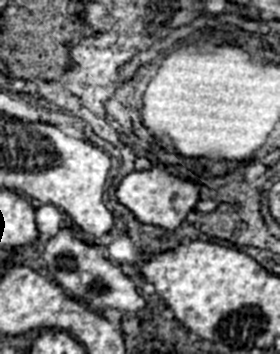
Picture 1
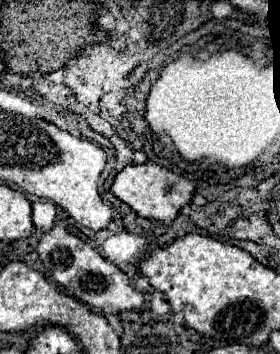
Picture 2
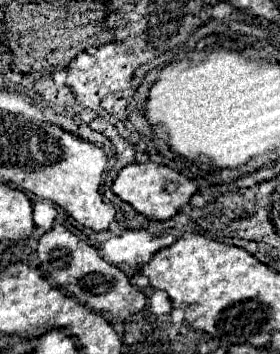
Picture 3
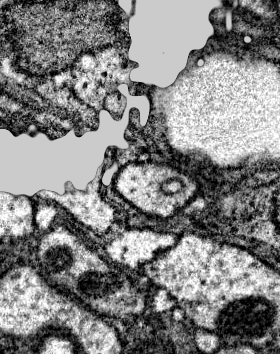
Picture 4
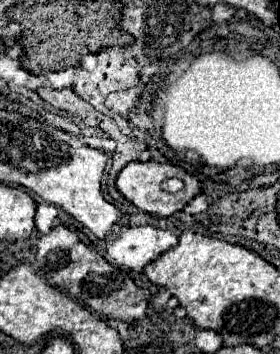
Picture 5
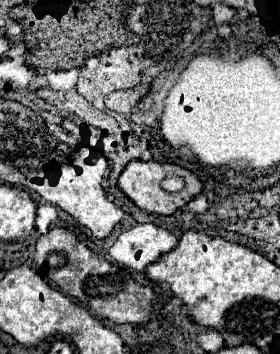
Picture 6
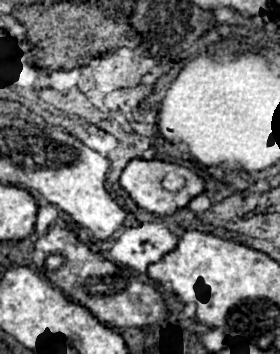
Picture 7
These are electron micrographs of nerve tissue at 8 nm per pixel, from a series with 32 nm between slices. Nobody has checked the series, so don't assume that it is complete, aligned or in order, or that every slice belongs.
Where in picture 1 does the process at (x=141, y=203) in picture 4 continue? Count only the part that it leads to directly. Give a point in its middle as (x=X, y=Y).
(x=154, y=197)

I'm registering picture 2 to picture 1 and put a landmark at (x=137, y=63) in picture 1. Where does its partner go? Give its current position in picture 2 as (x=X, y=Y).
(x=142, y=68)

